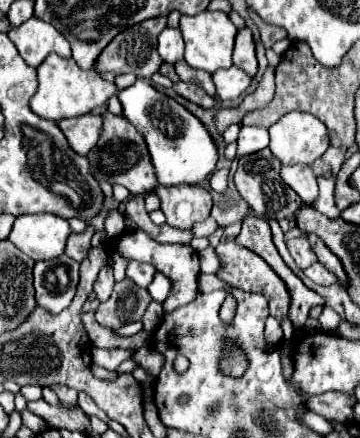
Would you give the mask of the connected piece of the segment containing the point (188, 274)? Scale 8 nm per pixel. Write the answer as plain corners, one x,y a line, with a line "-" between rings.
126,231
122,237
120,237
120,247
118,247
120,255
126,257
128,261
132,259
138,259
138,261
144,261
144,263
150,263
154,265
158,271
162,271
164,275
168,275
174,283
172,287
172,293
168,295
166,303
164,303
164,311
172,311
180,305
186,305
190,303
198,289
196,289
196,279
198,279
198,273
200,273
200,261
198,261
198,253
190,247
190,245
162,245
154,239
150,239
144,231
136,231
136,233
130,233

